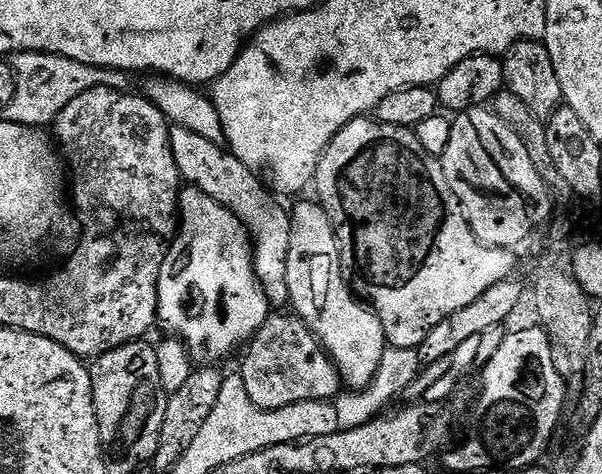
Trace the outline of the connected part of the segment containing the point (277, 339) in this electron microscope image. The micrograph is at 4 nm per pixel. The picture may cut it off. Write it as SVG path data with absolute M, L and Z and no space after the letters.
M271 314L260 326L258 333L245 345L246 357L242 360L240 375L244 382L244 390L248 390L248 398L256 406L264 410L280 410L284 406L292 406L296 402L309 400L333 401L338 391L343 391L342 375L334 364L334 359L322 347L322 343L312 334L312 330L296 314L278 316Z

